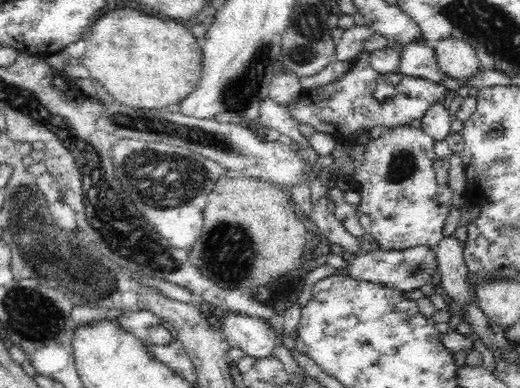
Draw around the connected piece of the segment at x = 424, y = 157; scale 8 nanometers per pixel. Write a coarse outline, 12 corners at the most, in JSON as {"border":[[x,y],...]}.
{"border":[[384,130],[354,162],[362,227],[383,249],[436,248],[452,190],[436,140]]}

